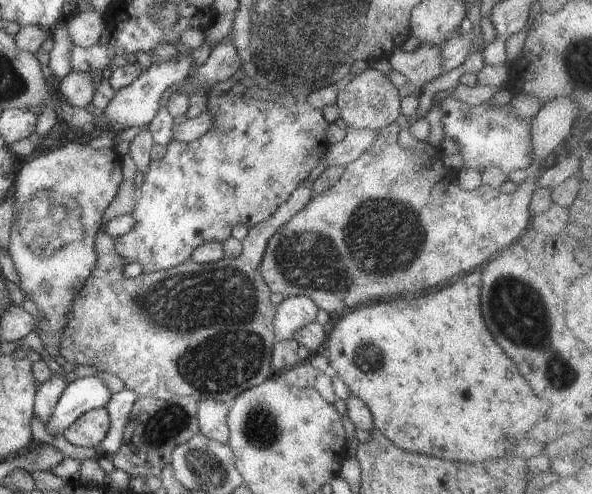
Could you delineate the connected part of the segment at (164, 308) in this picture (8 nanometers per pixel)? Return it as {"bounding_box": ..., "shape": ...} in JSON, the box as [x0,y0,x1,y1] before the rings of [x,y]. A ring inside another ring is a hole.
{"bounding_box":[60,153,314,404],"shape":[[[127,153],[122,156],[122,170],[123,180],[119,185],[119,192],[115,196],[109,208],[103,214],[101,220],[101,227],[97,232],[95,241],[95,252],[97,255],[96,263],[93,270],[90,272],[89,278],[85,281],[84,287],[76,294],[73,306],[68,311],[68,321],[64,330],[62,331],[62,341],[60,344],[60,354],[66,358],[68,362],[77,363],[78,365],[93,365],[98,368],[99,372],[109,372],[123,380],[124,388],[133,391],[138,398],[153,397],[156,399],[167,399],[173,394],[181,394],[181,396],[193,396],[195,400],[204,401],[211,399],[219,401],[220,403],[230,404],[231,401],[239,396],[242,392],[265,382],[267,379],[274,376],[271,359],[274,344],[277,341],[274,333],[274,318],[276,315],[276,307],[271,303],[270,296],[272,292],[269,290],[267,284],[263,280],[260,273],[260,264],[263,260],[265,249],[267,248],[268,240],[283,226],[288,223],[293,216],[297,214],[305,205],[312,200],[314,196],[314,182],[305,179],[287,199],[286,203],[281,204],[276,211],[262,223],[252,226],[248,230],[248,235],[242,240],[242,251],[237,258],[223,257],[214,263],[199,264],[191,260],[182,262],[179,266],[173,267],[166,271],[155,271],[154,273],[142,273],[135,278],[129,279],[124,275],[124,270],[127,268],[127,263],[115,252],[114,239],[107,231],[105,231],[107,224],[112,218],[115,218],[126,213],[131,213],[135,209],[137,202],[138,190],[134,186],[134,178],[136,177],[136,170],[138,170],[136,162]]]}

